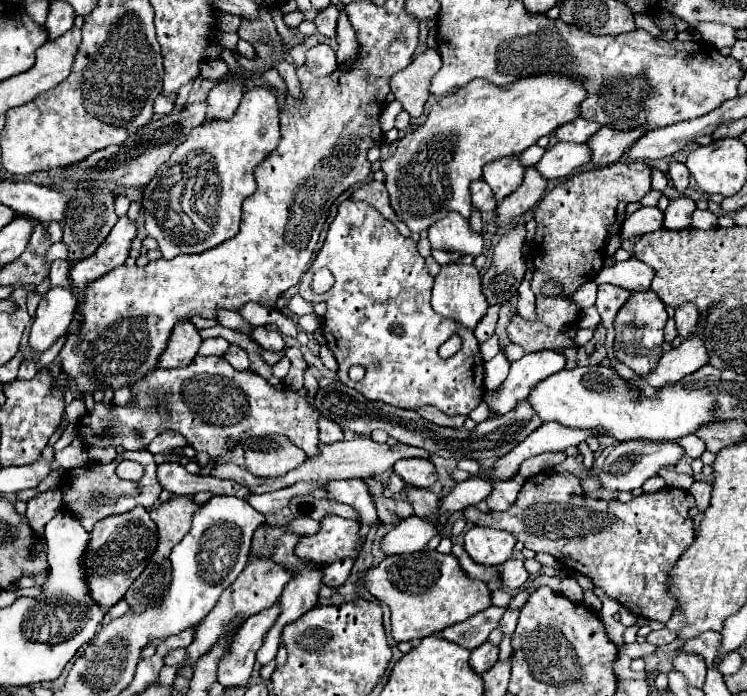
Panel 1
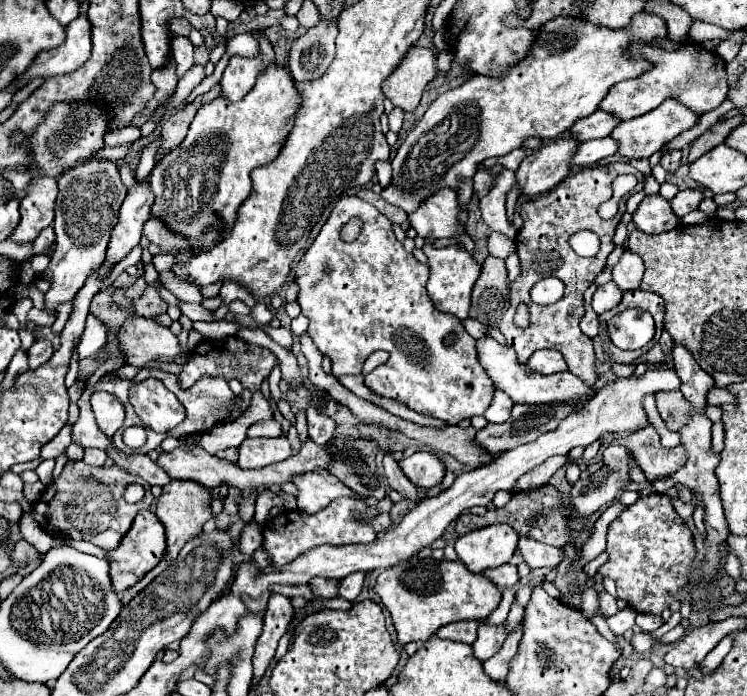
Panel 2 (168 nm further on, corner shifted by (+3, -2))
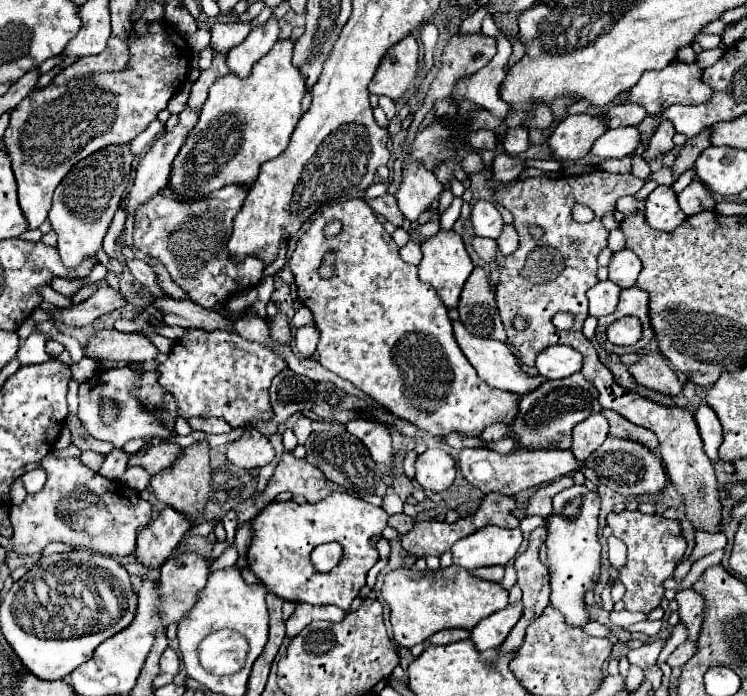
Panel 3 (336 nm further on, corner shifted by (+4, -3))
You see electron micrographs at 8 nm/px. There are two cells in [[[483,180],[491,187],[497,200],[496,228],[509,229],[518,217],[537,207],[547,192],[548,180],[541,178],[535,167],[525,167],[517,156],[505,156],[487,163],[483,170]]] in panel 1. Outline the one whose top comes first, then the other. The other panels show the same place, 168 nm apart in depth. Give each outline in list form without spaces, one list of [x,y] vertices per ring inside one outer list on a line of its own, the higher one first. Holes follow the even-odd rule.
[[[505,156],[487,163],[483,170],[483,180],[491,187],[497,202],[500,202],[520,187],[526,169],[517,156]]]
[[[528,167],[520,187],[497,202],[496,228],[509,229],[518,217],[537,207],[547,192],[548,180],[541,178],[535,167]]]

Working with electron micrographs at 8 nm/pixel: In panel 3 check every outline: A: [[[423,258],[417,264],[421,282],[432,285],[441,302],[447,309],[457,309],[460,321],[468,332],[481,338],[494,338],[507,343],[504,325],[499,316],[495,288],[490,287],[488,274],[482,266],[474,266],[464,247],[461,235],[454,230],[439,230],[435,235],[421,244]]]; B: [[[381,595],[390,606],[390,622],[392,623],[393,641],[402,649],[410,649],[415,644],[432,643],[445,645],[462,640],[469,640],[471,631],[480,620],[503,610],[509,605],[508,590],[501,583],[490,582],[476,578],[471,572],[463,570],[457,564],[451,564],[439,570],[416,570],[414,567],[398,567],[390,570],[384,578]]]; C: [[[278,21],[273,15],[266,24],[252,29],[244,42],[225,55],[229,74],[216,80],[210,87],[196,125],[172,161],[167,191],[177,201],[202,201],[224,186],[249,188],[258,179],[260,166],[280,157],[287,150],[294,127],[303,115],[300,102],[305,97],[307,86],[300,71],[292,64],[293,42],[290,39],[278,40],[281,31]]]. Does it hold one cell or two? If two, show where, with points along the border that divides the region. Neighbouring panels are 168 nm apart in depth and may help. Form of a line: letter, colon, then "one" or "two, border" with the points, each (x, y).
A: two, border (475, 267), (461, 290), (457, 308)
B: two, border (470, 631), (462, 627), (442, 628), (436, 631), (428, 639), (428, 642)
C: two, border (278, 41), (252, 67), (249, 74), (243, 79), (229, 73)

